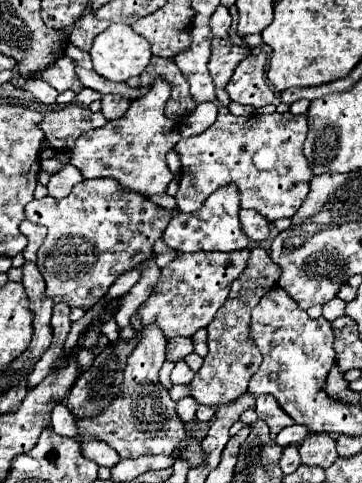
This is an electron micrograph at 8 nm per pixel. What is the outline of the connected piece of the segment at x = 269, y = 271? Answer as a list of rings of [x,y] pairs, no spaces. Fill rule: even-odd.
[[[261,247],[249,249],[251,257],[237,281],[233,281],[231,291],[223,307],[217,311],[217,319],[213,319],[207,325],[207,343],[209,343],[209,353],[203,359],[203,367],[197,371],[195,379],[191,381],[191,395],[207,407],[221,407],[221,405],[231,405],[237,401],[245,391],[247,383],[255,375],[255,371],[261,365],[261,353],[249,341],[249,313],[257,305],[257,301],[273,287],[277,285],[277,279],[281,275],[279,265],[275,265],[269,257],[269,253]]]

